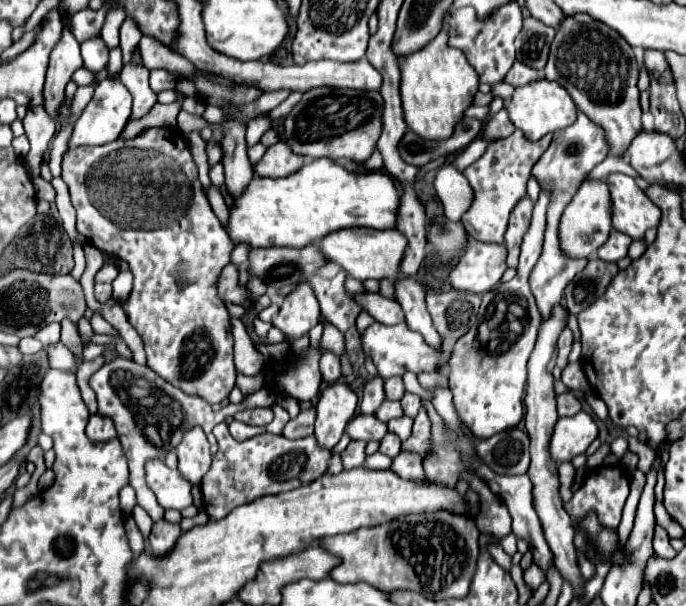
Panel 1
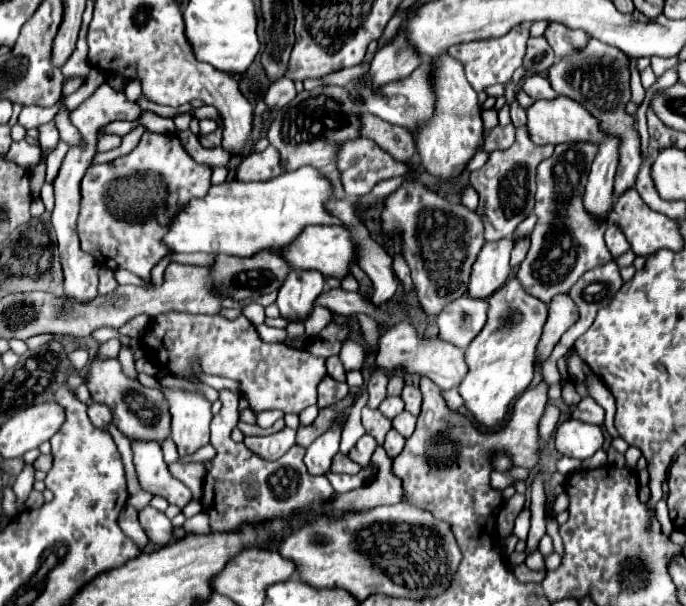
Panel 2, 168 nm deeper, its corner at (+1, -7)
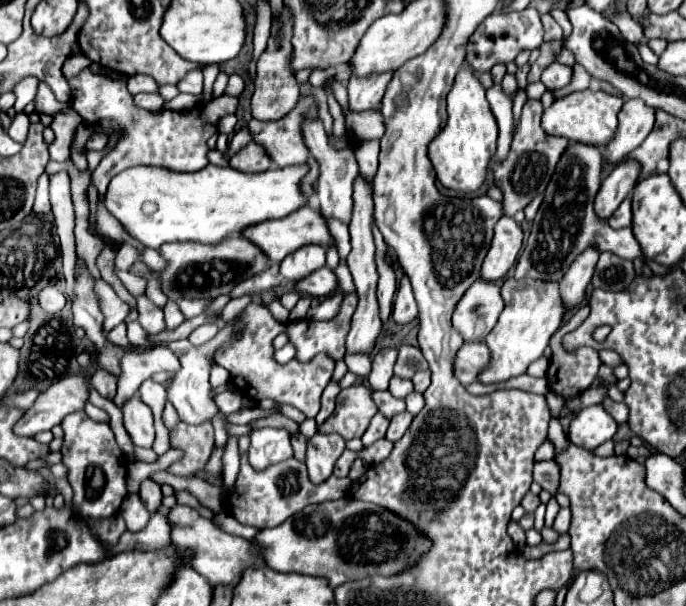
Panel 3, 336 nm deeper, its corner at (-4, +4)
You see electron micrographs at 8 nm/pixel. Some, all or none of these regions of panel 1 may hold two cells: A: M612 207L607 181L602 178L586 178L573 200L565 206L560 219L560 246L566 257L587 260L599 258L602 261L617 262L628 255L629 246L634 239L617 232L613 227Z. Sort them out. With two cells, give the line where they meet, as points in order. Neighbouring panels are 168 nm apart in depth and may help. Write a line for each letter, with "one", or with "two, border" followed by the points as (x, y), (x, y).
A: two, border (613, 227), (609, 231), (607, 239), (597, 250), (598, 257)

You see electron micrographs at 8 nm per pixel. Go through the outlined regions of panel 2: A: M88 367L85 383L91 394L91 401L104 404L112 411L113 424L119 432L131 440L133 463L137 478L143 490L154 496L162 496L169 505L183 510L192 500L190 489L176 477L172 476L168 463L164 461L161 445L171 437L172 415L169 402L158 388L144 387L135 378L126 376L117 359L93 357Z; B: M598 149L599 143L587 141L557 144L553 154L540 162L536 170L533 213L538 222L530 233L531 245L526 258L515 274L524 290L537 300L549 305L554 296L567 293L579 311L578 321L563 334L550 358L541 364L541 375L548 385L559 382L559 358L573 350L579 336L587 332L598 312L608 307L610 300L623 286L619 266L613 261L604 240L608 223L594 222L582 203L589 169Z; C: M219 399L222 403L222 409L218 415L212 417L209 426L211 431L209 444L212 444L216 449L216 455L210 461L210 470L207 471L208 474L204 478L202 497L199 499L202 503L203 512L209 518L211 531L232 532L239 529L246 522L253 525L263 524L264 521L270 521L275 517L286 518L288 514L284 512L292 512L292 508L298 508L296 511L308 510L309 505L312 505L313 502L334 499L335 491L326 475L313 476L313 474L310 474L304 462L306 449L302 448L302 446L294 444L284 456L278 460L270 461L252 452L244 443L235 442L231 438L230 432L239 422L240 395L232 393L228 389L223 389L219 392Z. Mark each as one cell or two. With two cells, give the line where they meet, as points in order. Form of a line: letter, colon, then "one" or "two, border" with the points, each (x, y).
A: two, border (132, 442), (144, 440), (157, 442), (160, 445)
B: two, border (612, 261), (606, 261), (589, 269), (567, 293)
C: one

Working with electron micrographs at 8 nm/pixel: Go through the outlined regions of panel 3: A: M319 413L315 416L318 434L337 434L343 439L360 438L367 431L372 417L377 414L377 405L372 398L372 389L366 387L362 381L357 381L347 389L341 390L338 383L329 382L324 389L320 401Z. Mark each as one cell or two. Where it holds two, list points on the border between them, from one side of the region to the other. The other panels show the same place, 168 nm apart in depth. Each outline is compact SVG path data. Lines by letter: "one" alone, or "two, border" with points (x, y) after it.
A: two, border (341, 390), (336, 396), (335, 406), (331, 415), (318, 426)

